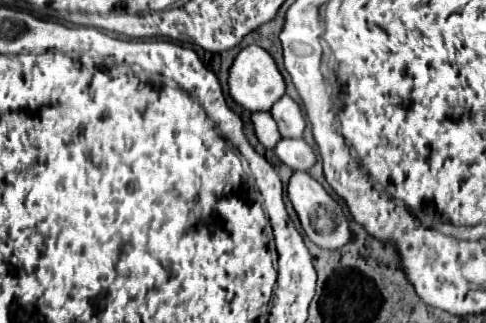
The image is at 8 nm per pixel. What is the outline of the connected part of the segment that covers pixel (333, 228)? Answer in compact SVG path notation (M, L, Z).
M293 171L291 179L287 183L287 197L289 197L299 221L301 221L303 231L307 233L307 237L315 245L331 251L335 247L345 245L351 239L349 227L347 227L347 219L345 219L345 213L343 213L341 205L307 171Z

